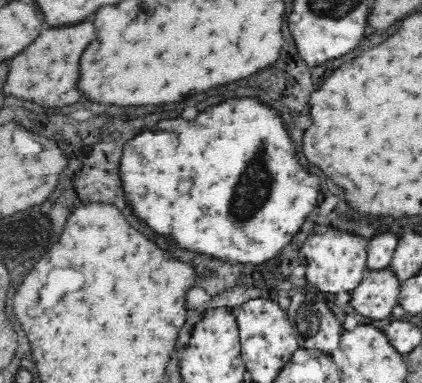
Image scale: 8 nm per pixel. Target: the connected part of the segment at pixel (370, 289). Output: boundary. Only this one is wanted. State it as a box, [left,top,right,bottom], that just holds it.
[349,267,401,319]

